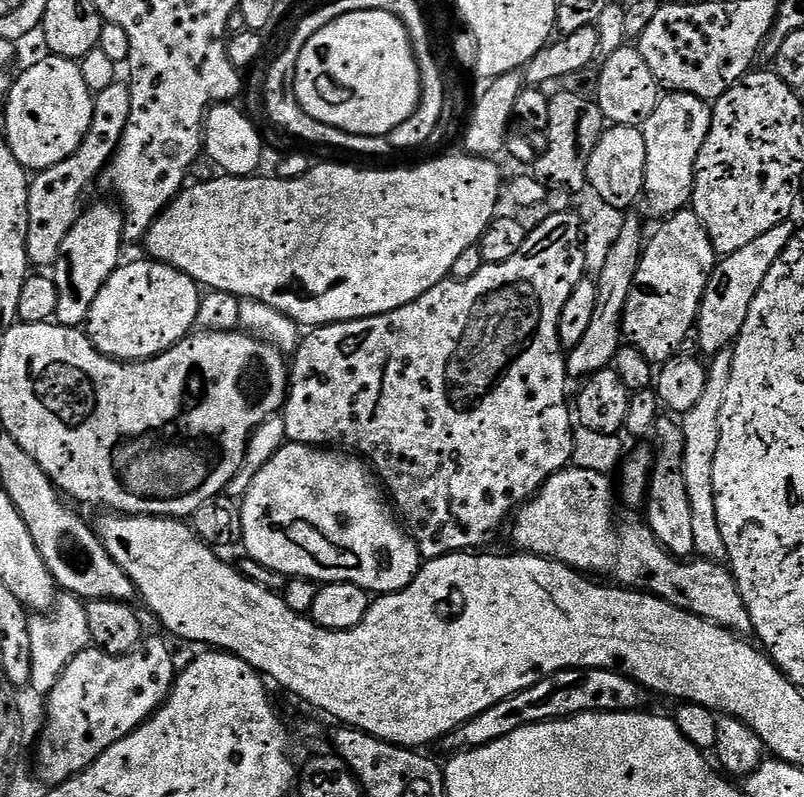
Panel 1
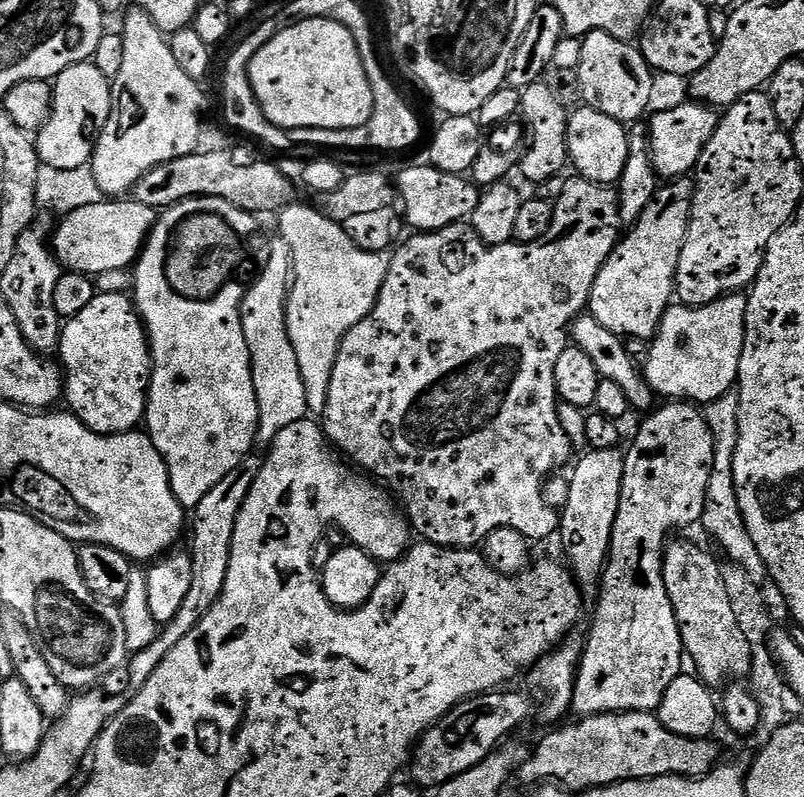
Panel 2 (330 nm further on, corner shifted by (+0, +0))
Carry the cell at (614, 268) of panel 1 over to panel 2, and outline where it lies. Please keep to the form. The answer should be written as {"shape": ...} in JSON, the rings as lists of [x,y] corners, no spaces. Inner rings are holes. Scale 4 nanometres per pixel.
{"shape":[[[687,102],[674,110],[651,113],[646,125],[653,170],[661,181],[671,182],[687,177],[695,169],[696,163],[702,158],[702,150],[706,150],[714,130],[720,125],[720,116],[717,109],[707,104]]]}

